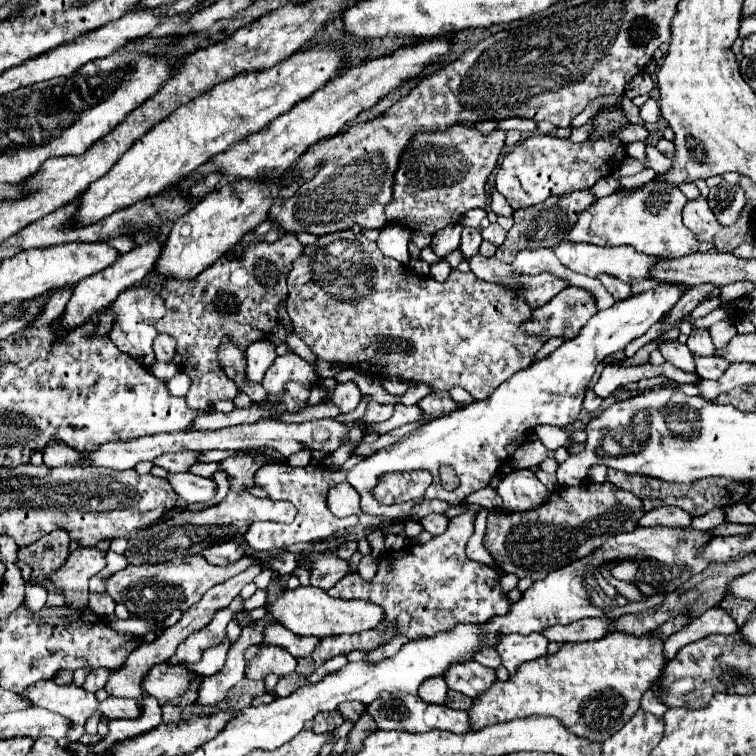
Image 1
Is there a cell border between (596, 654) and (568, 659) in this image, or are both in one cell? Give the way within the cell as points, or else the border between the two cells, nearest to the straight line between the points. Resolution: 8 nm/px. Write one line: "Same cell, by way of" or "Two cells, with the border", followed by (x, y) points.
Same cell, by way of (582, 661)

